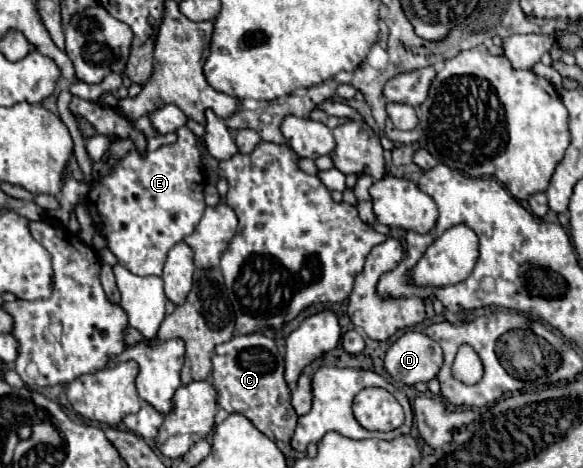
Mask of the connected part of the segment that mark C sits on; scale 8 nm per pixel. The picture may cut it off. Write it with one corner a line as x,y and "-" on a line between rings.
263,334
233,336
229,342
219,344
213,352
213,388
217,390
217,406
225,412
245,414
251,424
267,438
291,442
297,428
297,414
291,406
291,390
285,382
285,360
277,352
275,342

